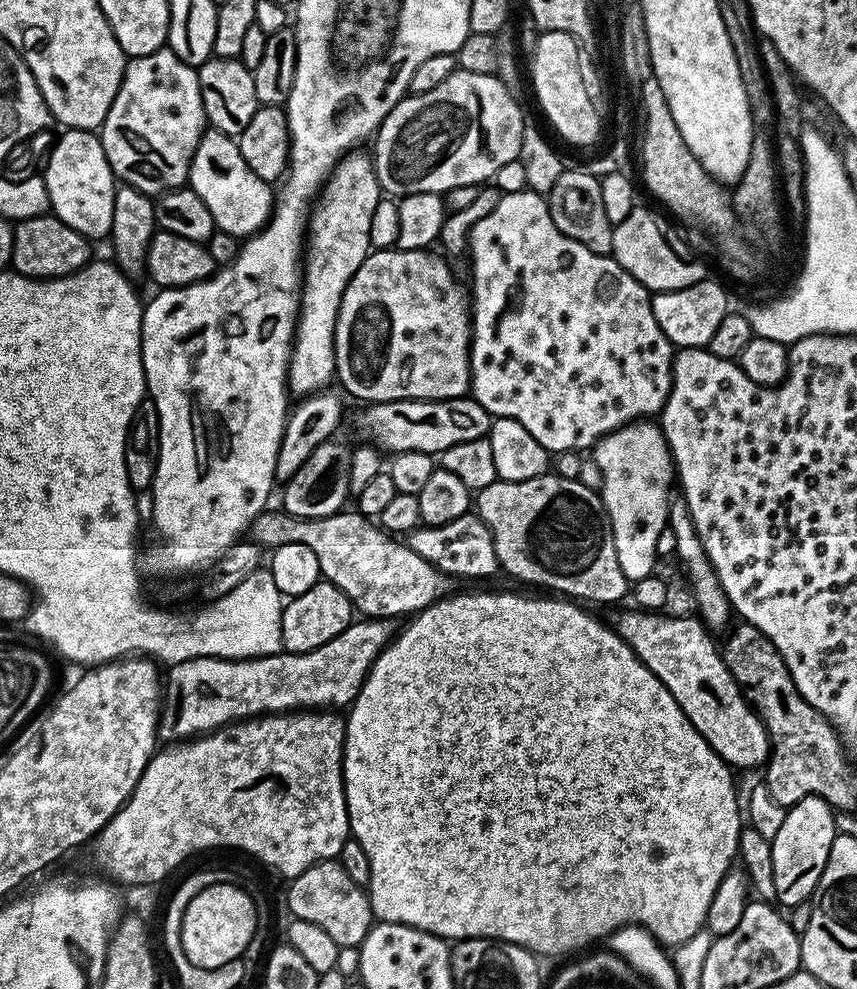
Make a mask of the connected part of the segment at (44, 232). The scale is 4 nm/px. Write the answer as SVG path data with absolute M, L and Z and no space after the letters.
M51 214L39 216L38 218L26 218L15 221L14 224L14 254L12 255L11 267L24 276L32 276L36 280L53 280L56 276L69 276L74 274L79 268L85 268L93 259L93 245L88 237L78 234L66 222L62 222Z

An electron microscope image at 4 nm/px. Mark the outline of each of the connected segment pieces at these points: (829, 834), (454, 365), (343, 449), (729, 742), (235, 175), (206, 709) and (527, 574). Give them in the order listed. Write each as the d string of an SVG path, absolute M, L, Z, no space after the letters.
M821 796L802 798L785 811L782 826L771 841L777 905L791 910L794 906L807 904L813 899L816 887L820 885L822 870L826 870L828 865L830 846L834 846L838 835L836 820L832 815L832 805Z
M398 247L385 248L383 250L369 251L367 258L362 262L362 266L358 266L358 274L354 274L354 278L350 278L350 282L346 286L346 294L342 294L342 306L338 310L338 318L336 319L336 375L335 379L340 380L339 387L345 393L349 392L352 396L357 396L360 400L368 400L372 404L385 404L391 400L458 400L467 397L470 392L472 382L472 367L470 366L470 354L472 353L472 313L470 311L470 292L467 287L464 288L456 281L456 276L452 273L452 268L440 256L435 256L432 250L402 250Z
M333 438L322 442L306 462L283 485L283 511L291 516L298 516L302 520L310 518L326 518L341 511L344 504L350 500L350 466L352 465L352 448L339 444L339 439Z
M633 610L634 612L624 612L614 621L614 627L620 637L630 645L634 650L634 654L650 669L655 676L662 682L662 686L666 686L666 690L670 690L670 694L674 694L674 702L678 702L678 706L682 706L682 710L686 714L686 718L690 718L690 722L698 730L698 734L702 734L702 738L706 738L709 746L716 751L724 761L733 769L759 769L761 766L767 765L768 754L772 751L772 743L768 741L768 731L766 726L760 720L760 714L748 703L744 697L744 691L738 686L738 682L734 682L734 678L730 674L730 670L726 666L721 649L712 641L713 633L705 628L704 621L692 616L662 616L666 614L657 614L655 611Z
M205 131L198 150L190 162L188 184L206 202L217 229L237 238L247 238L260 231L272 217L274 188L269 181L258 178L242 158L239 143L224 132Z
M360 618L348 625L338 638L330 638L309 652L275 652L273 656L255 656L249 660L190 658L167 669L162 680L162 703L158 736L164 742L183 742L201 734L217 732L225 724L235 724L258 716L271 716L297 710L340 710L351 705L372 664L394 635L393 621L388 618Z
M545 474L522 482L498 478L475 493L474 512L494 538L494 552L500 568L516 580L537 584L540 587L537 589L551 590L580 602L618 603L624 595L629 595L630 582L626 574L622 574L622 566L618 566L618 550L614 550L614 534L604 500L595 487L587 488L582 481L571 480L568 476L552 475Z

